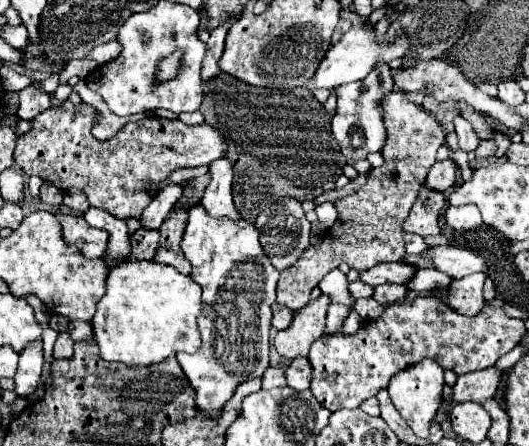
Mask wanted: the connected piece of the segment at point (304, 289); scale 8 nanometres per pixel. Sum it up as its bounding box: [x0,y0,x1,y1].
[277,92,445,310]

